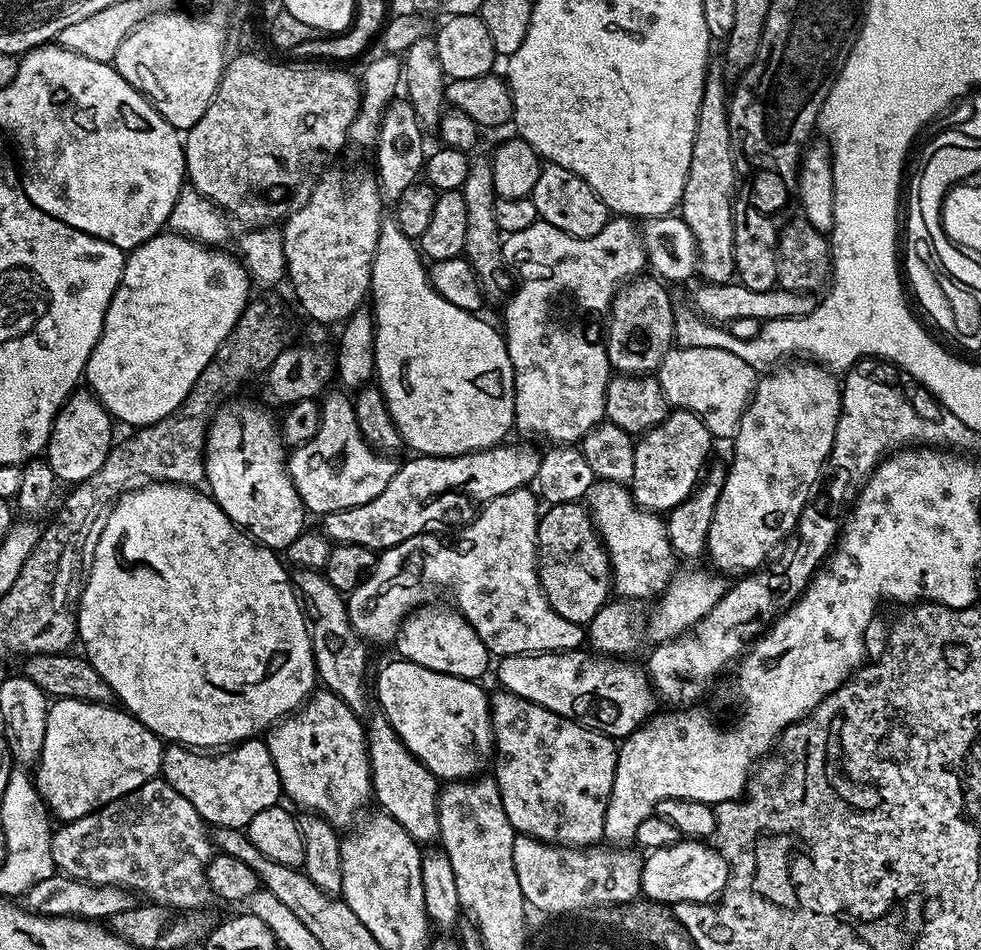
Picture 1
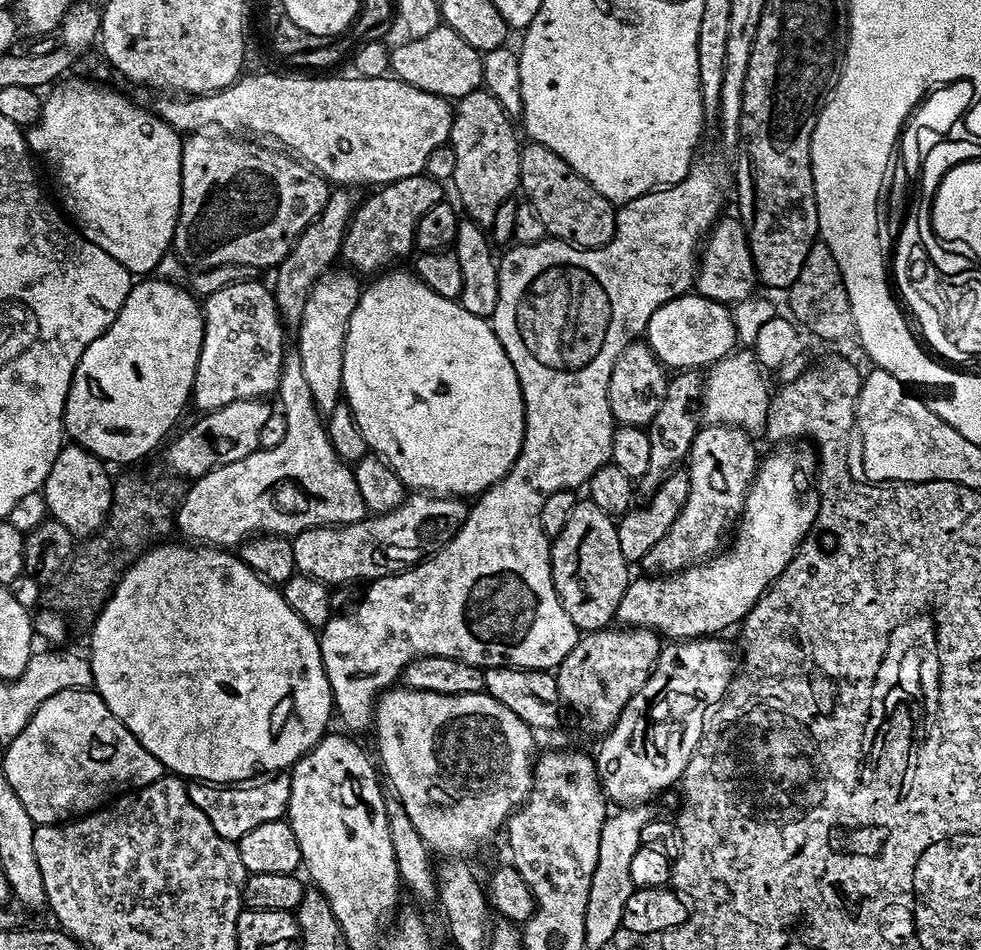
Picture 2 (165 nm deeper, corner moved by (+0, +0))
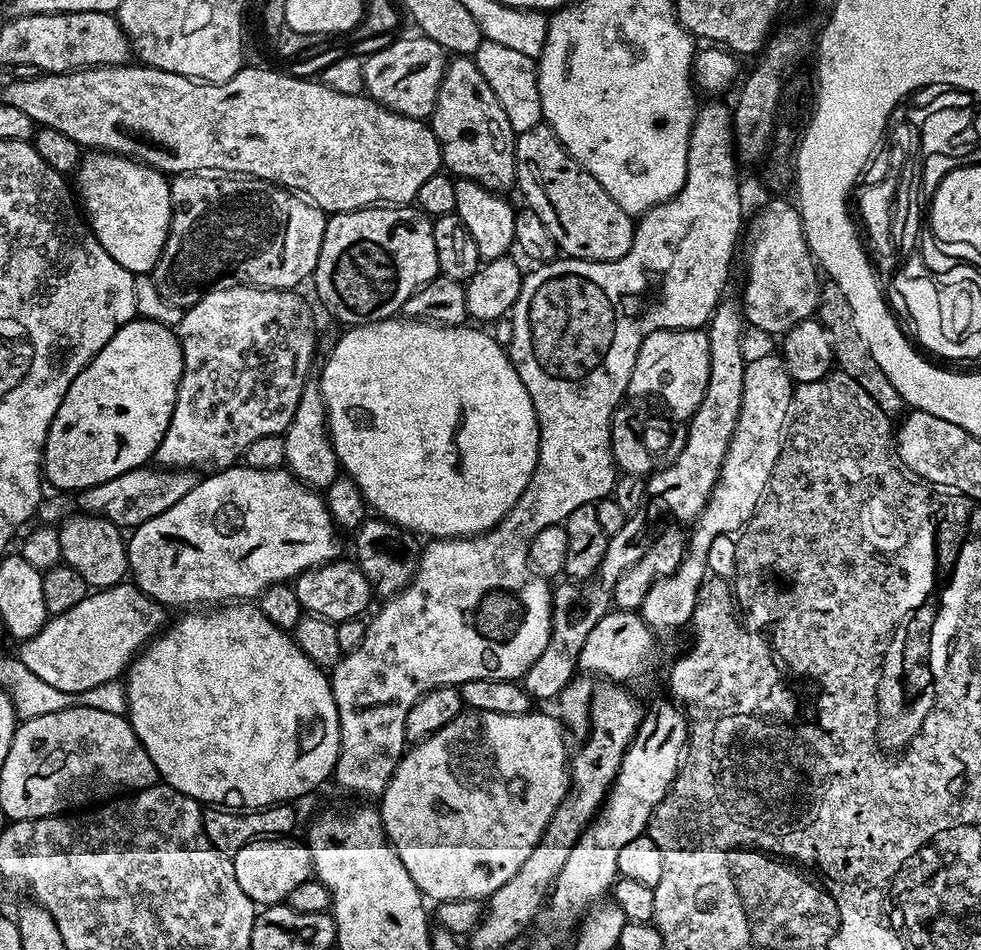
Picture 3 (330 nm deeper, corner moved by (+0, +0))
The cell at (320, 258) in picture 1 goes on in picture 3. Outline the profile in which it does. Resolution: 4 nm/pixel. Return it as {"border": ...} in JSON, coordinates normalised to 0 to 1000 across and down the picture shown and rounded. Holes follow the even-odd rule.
{"border":[[[316,398],[310,404],[308,419],[300,434],[300,440],[288,458],[291,463],[292,491],[303,505],[320,516],[332,516],[347,499],[346,484],[334,456],[334,438],[330,417],[323,399]]]}

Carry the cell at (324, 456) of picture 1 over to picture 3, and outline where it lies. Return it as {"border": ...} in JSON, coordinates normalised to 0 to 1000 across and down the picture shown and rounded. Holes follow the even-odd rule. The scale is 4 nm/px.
{"border":[[[238,491],[235,493],[225,493],[223,495],[217,496],[215,499],[209,500],[212,501],[205,504],[201,509],[193,516],[190,520],[190,524],[186,524],[181,528],[177,528],[177,533],[173,533],[173,537],[169,537],[169,541],[161,541],[161,545],[153,545],[153,549],[145,549],[140,556],[134,557],[133,563],[128,568],[128,576],[130,579],[130,601],[133,603],[134,609],[137,614],[153,628],[153,631],[158,632],[161,636],[170,638],[172,641],[176,640],[188,640],[183,642],[192,642],[197,638],[224,638],[229,634],[257,634],[262,629],[269,626],[274,619],[279,615],[288,615],[291,613],[298,613],[302,607],[306,606],[312,601],[316,601],[319,598],[325,598],[327,595],[335,594],[338,591],[343,589],[344,586],[348,584],[347,581],[347,568],[343,565],[343,560],[345,561],[345,553],[341,547],[338,546],[337,541],[334,539],[334,532],[332,529],[331,523],[327,521],[325,517],[319,516],[309,508],[307,505],[303,505],[299,501],[293,492],[286,491],[279,494],[257,494],[252,491]]]}

